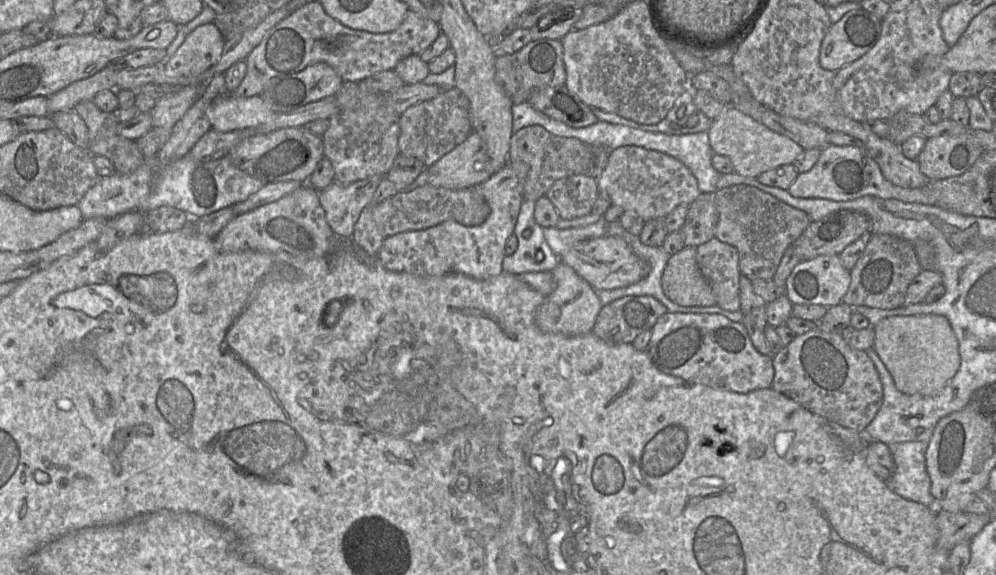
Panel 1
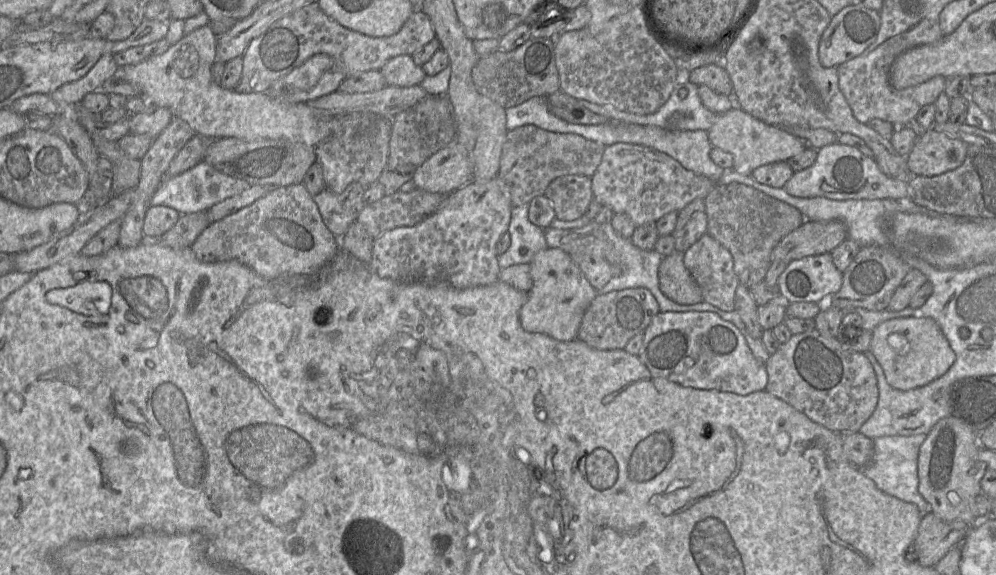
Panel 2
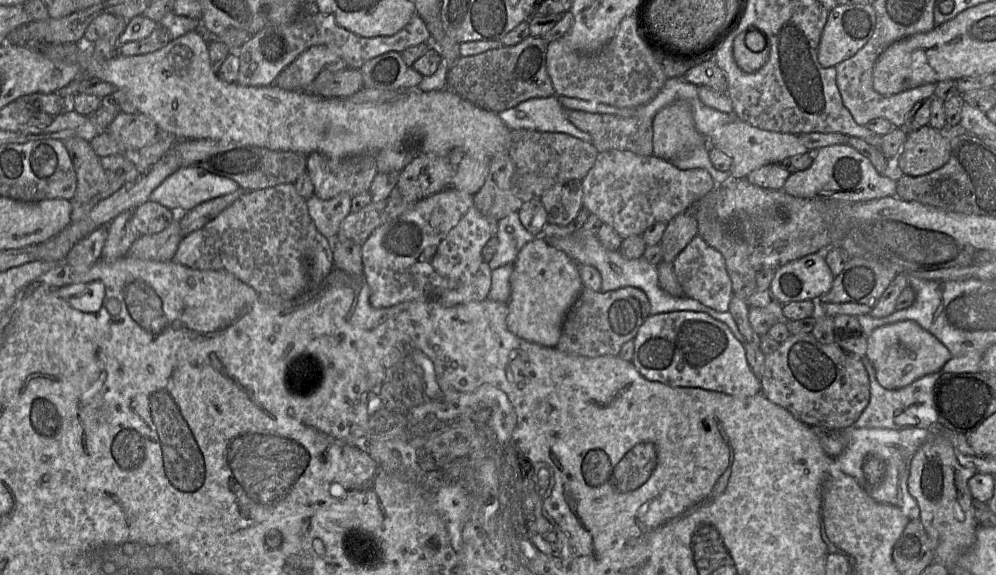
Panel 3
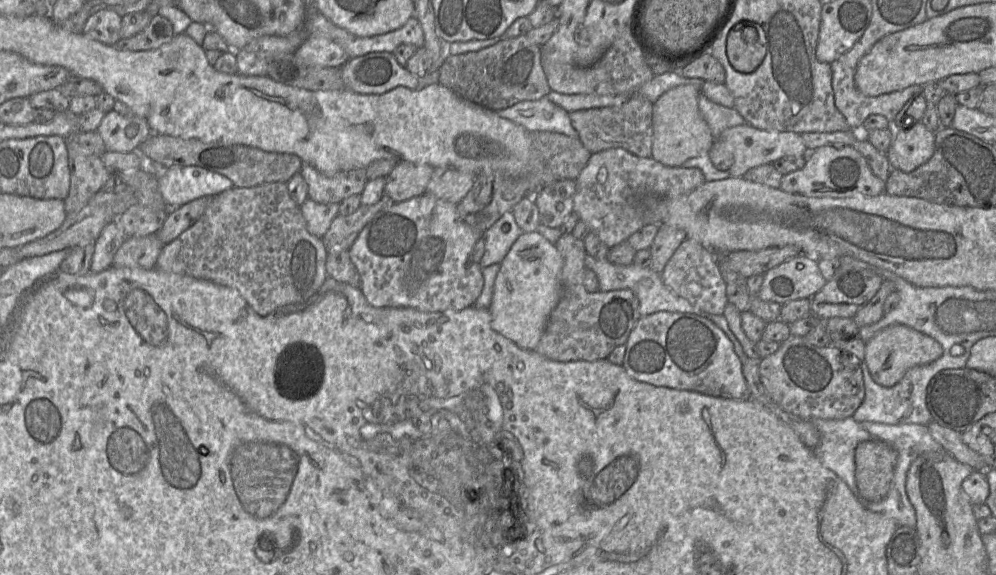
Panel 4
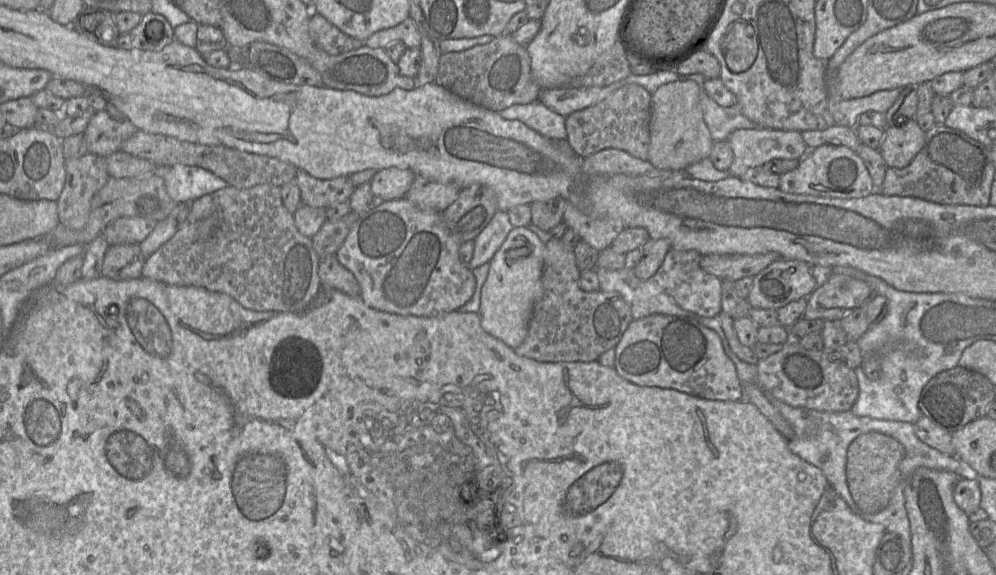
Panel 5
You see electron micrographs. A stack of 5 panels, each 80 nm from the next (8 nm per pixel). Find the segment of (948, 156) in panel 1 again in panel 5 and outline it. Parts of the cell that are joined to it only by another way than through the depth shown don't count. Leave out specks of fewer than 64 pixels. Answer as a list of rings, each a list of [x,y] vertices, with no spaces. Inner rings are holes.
[[[911,120],[903,126],[887,126],[878,150],[887,167],[904,168],[920,151],[924,139],[925,131]]]

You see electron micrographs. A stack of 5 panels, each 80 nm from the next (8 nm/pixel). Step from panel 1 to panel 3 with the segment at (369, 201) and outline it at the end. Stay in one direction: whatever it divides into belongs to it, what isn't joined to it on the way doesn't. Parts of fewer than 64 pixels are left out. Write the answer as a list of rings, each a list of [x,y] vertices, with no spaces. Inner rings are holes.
[[[341,193],[330,200],[313,196],[307,200],[307,207],[316,229],[328,240],[337,238],[341,222],[351,213],[352,196]]]

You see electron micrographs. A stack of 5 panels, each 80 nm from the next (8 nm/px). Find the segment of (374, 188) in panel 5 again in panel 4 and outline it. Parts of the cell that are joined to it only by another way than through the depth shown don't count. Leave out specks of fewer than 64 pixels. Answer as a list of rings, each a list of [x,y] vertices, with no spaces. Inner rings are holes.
[[[399,162],[386,176],[384,198],[402,202],[425,194],[434,171],[435,168],[427,164]]]

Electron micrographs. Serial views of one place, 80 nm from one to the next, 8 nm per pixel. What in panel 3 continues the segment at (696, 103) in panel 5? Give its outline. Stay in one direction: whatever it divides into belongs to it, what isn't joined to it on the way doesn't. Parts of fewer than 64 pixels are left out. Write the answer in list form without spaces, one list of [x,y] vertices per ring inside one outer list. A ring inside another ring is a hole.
[[[682,100],[660,109],[653,117],[653,155],[674,161],[690,156],[708,139],[695,127],[690,105]]]

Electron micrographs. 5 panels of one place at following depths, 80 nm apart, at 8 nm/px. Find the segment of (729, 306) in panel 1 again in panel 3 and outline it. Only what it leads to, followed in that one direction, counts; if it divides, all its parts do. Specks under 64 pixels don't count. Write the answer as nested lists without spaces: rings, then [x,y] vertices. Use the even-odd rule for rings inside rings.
[[[697,235],[675,257],[672,264],[685,297],[699,301],[718,312],[728,311],[733,297],[732,283],[725,260],[719,251],[710,247],[702,237]]]

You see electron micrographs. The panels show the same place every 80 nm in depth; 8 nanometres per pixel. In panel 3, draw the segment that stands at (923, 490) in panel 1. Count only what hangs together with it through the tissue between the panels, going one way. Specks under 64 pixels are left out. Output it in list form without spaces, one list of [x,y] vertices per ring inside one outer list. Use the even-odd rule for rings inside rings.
[[[855,426],[841,430],[845,438],[845,447],[835,462],[845,474],[855,478],[858,483],[869,492],[870,496],[878,503],[898,506],[911,520],[918,520],[920,509],[908,491],[908,477],[910,465],[914,454],[929,439],[929,429],[910,428],[904,430],[892,430],[885,428],[857,428]],[[868,454],[873,454],[882,459],[886,464],[886,472],[883,480],[874,486],[868,486],[862,471],[862,464]]]

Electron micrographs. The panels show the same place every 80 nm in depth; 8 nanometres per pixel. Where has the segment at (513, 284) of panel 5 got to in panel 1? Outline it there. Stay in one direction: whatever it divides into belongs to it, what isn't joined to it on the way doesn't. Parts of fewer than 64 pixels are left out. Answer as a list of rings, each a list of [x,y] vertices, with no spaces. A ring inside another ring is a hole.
[[[562,262],[551,271],[555,287],[536,312],[535,323],[543,332],[577,336],[590,333],[602,308],[598,292],[576,271]]]

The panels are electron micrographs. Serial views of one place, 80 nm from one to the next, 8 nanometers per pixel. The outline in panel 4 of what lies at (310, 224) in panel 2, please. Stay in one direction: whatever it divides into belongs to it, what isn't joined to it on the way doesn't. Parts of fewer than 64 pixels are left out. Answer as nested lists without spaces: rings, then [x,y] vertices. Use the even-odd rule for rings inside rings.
[[[272,182],[249,188],[233,187],[212,196],[204,214],[176,239],[164,245],[156,261],[155,268],[161,271],[190,276],[234,288],[239,291],[256,313],[261,316],[266,316],[282,306],[301,303],[314,296],[328,276],[326,272],[327,255],[328,250],[322,238],[315,237],[308,232],[305,218],[301,212],[301,205],[298,205],[290,196],[287,184],[284,182]]]

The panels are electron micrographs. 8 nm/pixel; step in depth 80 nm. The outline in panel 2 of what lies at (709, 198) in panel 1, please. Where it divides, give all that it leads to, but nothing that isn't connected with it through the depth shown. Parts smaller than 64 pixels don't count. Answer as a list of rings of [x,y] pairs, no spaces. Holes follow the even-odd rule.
[[[697,198],[679,211],[672,236],[675,239],[675,251],[685,252],[707,231],[705,202]]]

